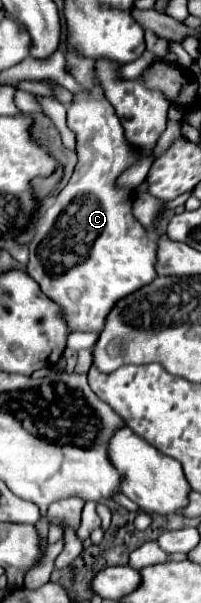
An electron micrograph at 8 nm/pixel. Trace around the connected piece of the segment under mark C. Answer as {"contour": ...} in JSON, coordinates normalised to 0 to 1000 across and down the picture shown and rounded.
{"contour":[[[373,81],[323,88],[323,108],[343,124],[413,141],[413,154],[363,154],[363,171],[333,177],[333,211],[383,224],[383,260],[393,270],[343,297],[343,303],[294,317],[264,337],[224,347],[224,353],[184,367],[184,386],[144,403],[144,436],[134,453],[194,469],[204,483],[274,502],[294,502],[313,516],[313,529],[333,529],[333,542],[353,549],[502,549],[532,519],[602,493],[682,483],[692,476],[751,469],[771,453],[771,413],[781,403],[751,400],[721,380],[652,357],[652,317],[572,313],[582,290],[642,277],[682,254],[612,227],[612,211],[572,181],[512,154],[512,144],[483,134],[473,98],[403,95]]]}

